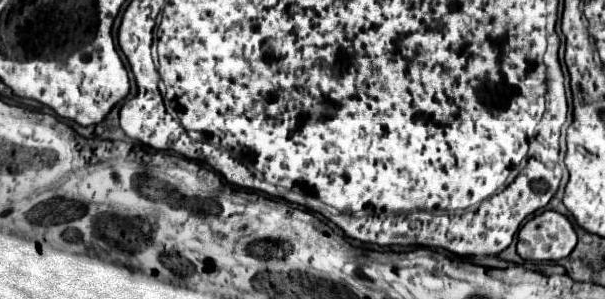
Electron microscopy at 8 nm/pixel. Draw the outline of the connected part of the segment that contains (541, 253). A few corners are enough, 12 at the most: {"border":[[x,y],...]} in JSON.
{"border":[[554,210],[518,232],[524,260],[562,260],[578,238]]}

